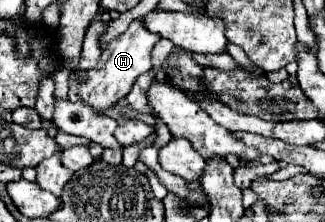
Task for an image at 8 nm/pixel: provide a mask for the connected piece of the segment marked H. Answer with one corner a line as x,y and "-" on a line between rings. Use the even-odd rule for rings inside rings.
141,20
131,22
131,26
119,38
109,42
109,46
103,50
97,68
71,74
71,78
69,78
69,100
71,102
83,102
99,114
105,114
107,110
117,106
119,100
123,100
131,92
135,80
141,74
151,70
149,54
151,54
157,40
159,40
159,34
151,34
143,26

